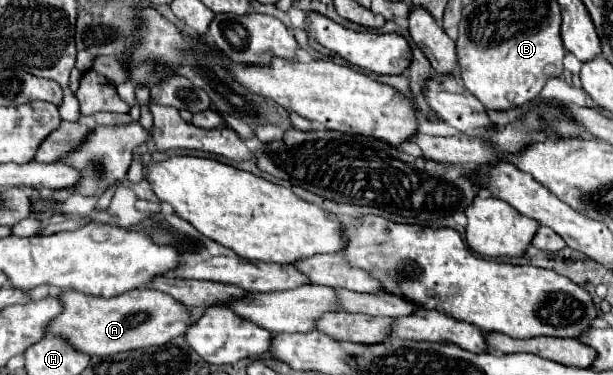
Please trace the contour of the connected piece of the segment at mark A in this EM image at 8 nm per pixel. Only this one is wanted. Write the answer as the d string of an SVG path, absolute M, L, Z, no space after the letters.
M155 289L129 291L127 295L111 299L103 299L99 295L87 295L81 291L63 291L61 301L65 309L51 323L49 335L63 335L75 349L97 357L115 355L139 347L163 345L179 335L185 335L187 327L193 323L191 313L183 303Z

